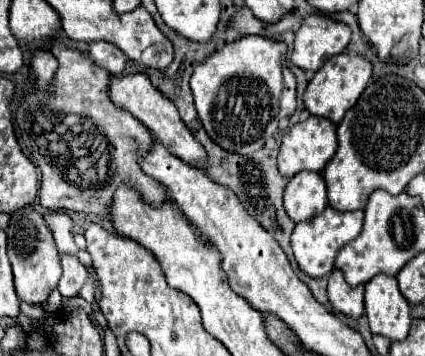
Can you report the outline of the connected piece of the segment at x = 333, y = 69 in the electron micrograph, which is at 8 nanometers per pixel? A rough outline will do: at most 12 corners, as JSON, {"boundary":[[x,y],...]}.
{"boundary":[[334,55],[304,93],[312,115],[338,125],[366,89],[372,65]]}

